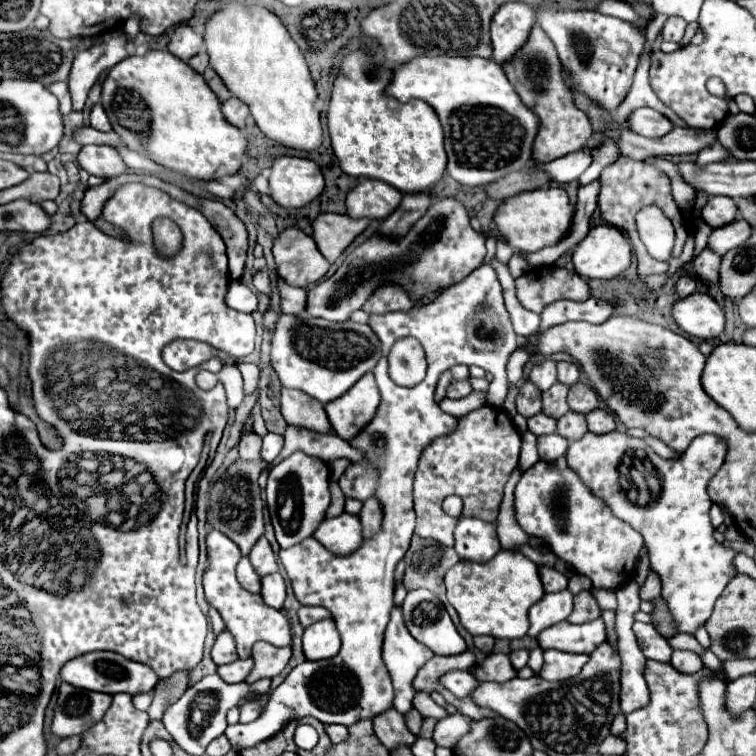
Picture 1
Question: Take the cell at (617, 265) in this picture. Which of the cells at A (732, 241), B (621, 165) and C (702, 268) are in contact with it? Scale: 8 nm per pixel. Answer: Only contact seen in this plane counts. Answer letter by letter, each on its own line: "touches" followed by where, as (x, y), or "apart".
A: apart
B: touches (625, 234)
C: apart

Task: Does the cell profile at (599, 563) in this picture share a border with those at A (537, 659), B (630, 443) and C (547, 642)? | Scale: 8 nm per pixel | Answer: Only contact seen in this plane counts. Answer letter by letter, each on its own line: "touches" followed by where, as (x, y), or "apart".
A: apart
B: touches (603, 501)
C: apart

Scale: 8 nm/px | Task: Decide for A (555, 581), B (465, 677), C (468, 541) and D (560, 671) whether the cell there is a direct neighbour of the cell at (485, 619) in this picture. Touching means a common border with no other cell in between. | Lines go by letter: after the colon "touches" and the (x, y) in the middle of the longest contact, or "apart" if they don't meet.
A: touches (541, 580)
B: apart
C: touches (480, 562)
D: apart

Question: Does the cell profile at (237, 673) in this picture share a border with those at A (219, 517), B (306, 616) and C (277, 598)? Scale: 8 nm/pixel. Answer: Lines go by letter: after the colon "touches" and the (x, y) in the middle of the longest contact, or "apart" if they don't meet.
A: apart
B: apart
C: apart

